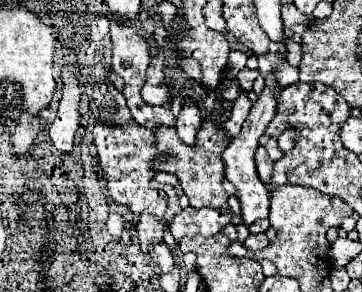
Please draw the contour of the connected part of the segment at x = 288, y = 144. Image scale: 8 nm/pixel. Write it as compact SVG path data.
M288 126L288 128L278 136L278 146L280 146L280 150L282 150L284 154L288 154L288 152L294 148L296 140L298 140L298 130L292 128L292 126Z

